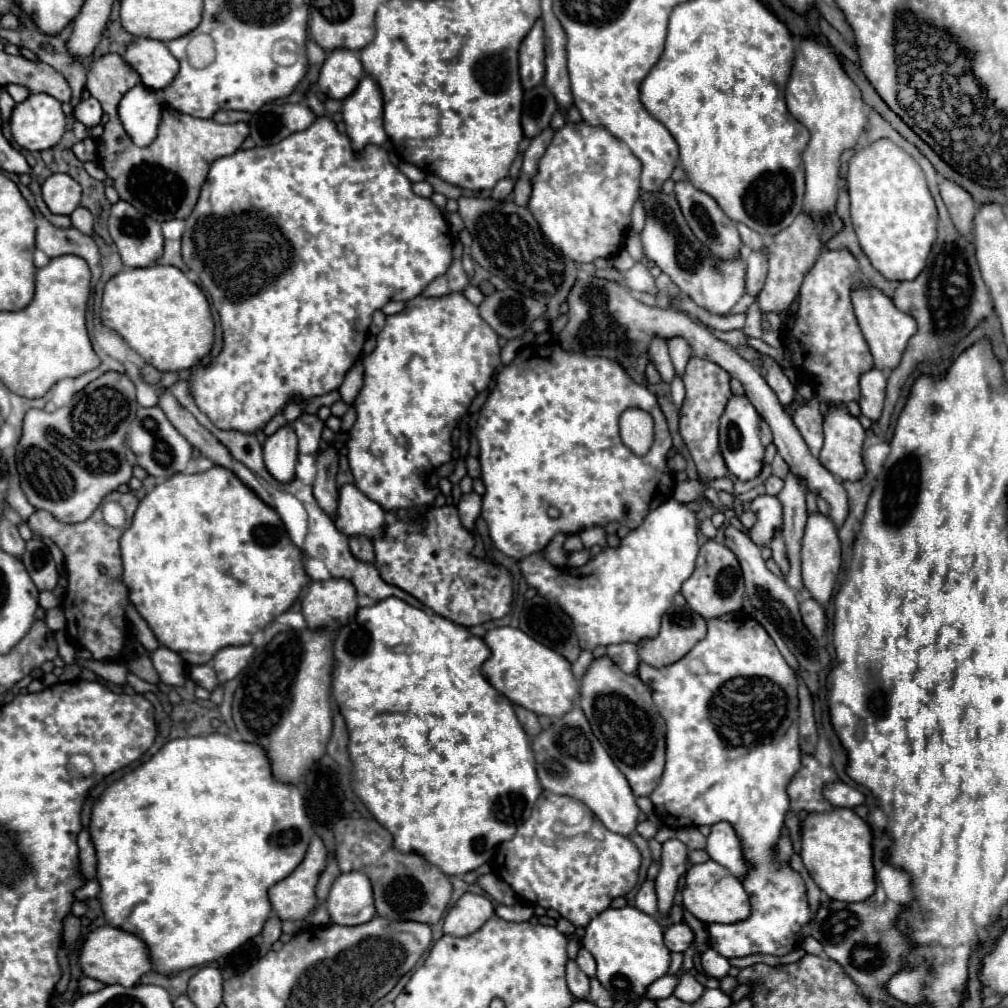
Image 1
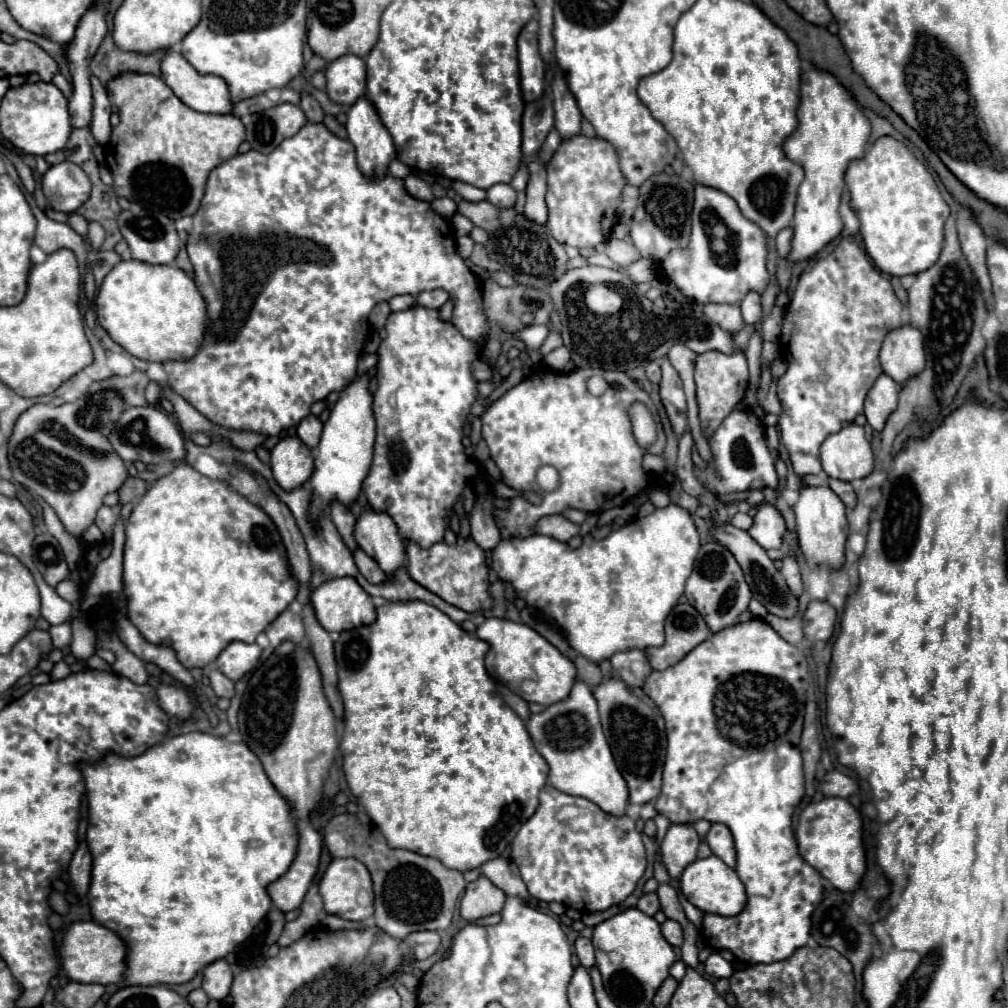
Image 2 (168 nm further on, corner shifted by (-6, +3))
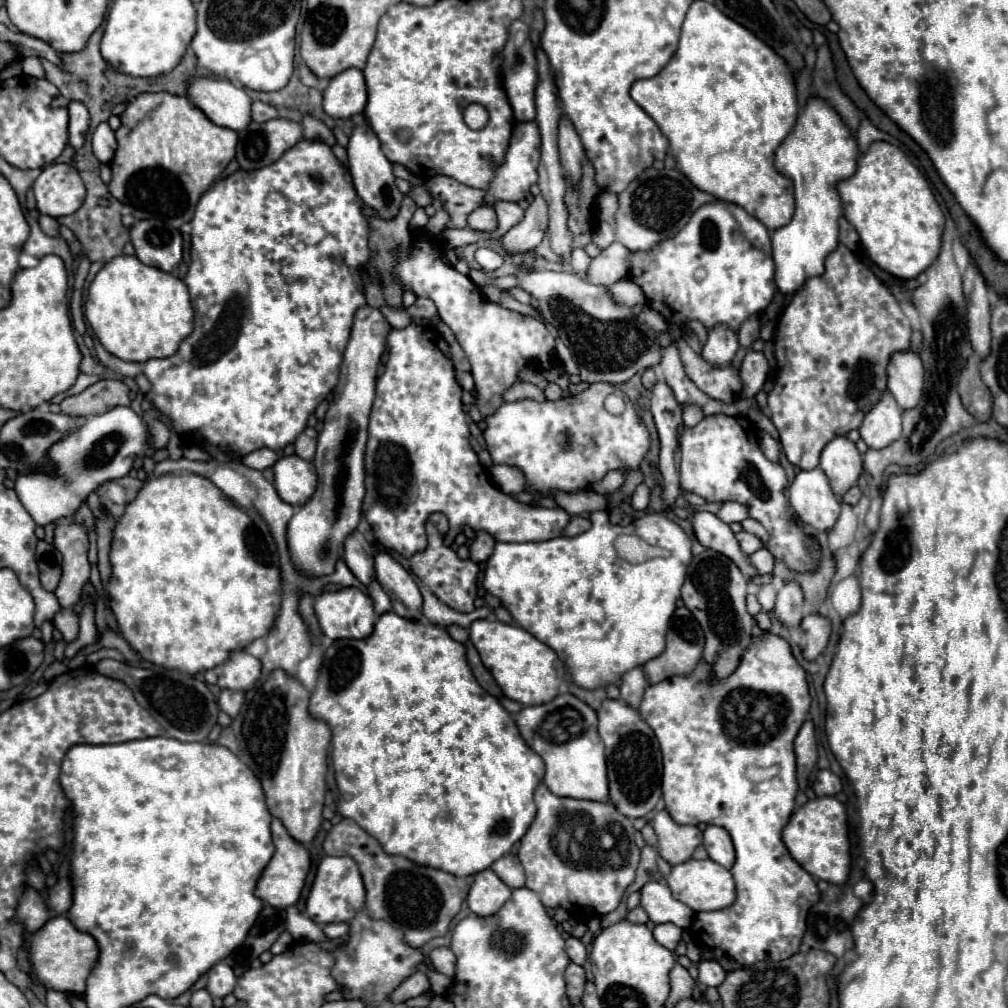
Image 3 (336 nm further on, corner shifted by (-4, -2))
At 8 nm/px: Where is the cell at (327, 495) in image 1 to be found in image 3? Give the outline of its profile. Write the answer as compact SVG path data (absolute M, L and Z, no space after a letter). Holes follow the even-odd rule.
M356 530L354 534L348 536L344 544L344 562L352 570L352 574L362 582L370 584L374 576L374 546L362 538L362 534Z

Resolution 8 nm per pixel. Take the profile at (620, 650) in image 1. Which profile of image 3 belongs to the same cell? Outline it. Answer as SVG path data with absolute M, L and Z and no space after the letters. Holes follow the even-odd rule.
M634 668L624 674L622 686L620 686L620 696L626 704L630 704L630 708L636 710L642 702L642 694L644 694L646 686L648 686L648 680L646 680L642 668Z

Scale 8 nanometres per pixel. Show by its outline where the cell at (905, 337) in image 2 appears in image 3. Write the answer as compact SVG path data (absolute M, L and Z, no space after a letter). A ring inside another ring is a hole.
M898 352L888 364L888 392L902 410L914 408L922 400L924 366L916 352Z

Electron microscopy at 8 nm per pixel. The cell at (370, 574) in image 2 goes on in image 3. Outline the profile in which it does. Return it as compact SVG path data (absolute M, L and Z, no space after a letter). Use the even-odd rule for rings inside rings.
M376 580L368 586L368 594L370 594L370 598L374 600L374 610L376 610L378 616L380 616L380 614L386 614L386 612L392 610L390 598L386 596L386 592L382 590L382 586L380 586Z

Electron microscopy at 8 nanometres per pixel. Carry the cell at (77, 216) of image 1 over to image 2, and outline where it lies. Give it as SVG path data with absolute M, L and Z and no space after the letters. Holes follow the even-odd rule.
M88 223L88 239L90 239L90 245L94 251L100 249L102 241L104 241L104 229L100 227L100 223Z

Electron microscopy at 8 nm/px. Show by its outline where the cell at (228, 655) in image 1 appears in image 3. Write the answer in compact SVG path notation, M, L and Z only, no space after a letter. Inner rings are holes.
M234 652L220 668L218 686L246 692L254 688L256 680L260 678L260 670L262 664L256 656L250 656L248 652Z

